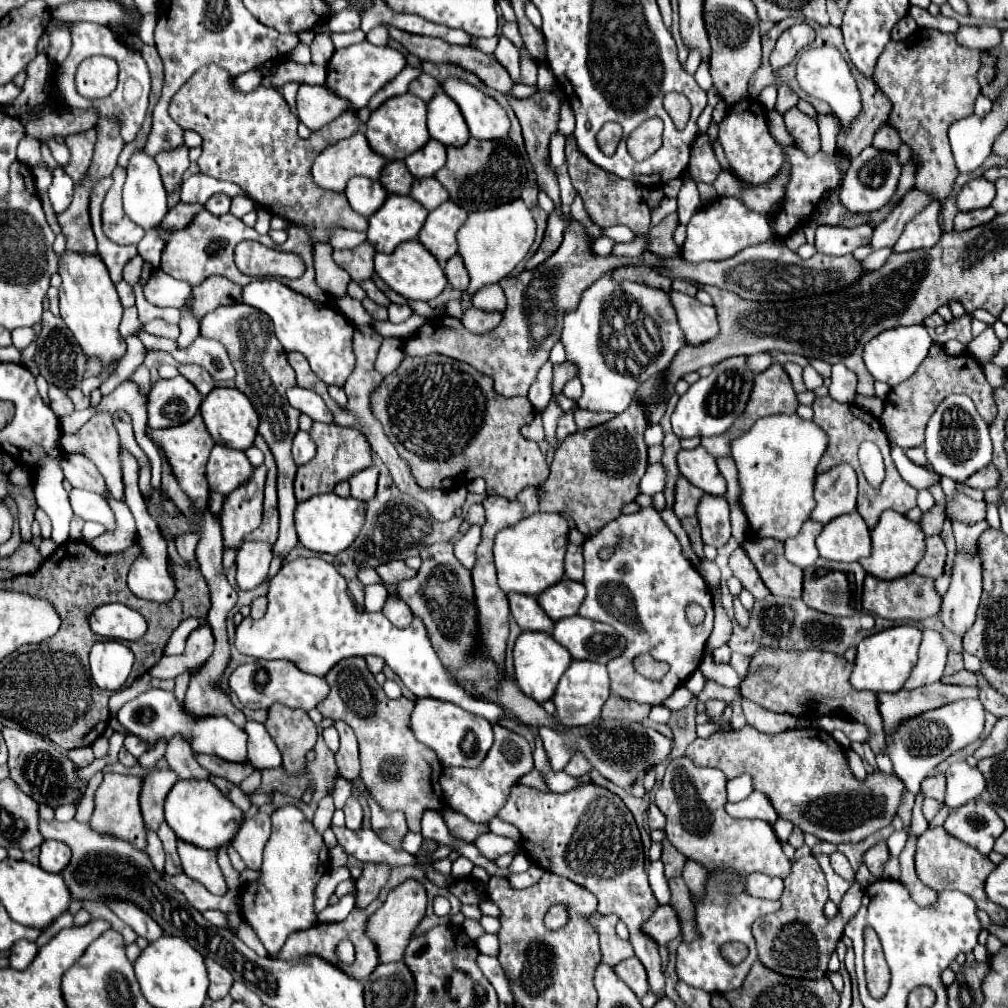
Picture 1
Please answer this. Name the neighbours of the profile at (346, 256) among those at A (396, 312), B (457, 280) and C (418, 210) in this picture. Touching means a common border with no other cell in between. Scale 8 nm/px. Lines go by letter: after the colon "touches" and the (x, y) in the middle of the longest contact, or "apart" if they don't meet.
A: apart
B: apart
C: touches (371, 245)

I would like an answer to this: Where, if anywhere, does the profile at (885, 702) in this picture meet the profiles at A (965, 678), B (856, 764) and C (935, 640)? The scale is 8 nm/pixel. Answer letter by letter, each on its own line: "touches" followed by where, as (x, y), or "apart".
A: touches (957, 684)
B: apart
C: touches (921, 686)

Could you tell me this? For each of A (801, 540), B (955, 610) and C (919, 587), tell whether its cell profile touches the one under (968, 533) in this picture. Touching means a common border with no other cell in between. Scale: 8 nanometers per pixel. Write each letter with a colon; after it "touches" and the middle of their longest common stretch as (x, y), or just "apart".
A: apart
B: touches (965, 555)
C: apart

